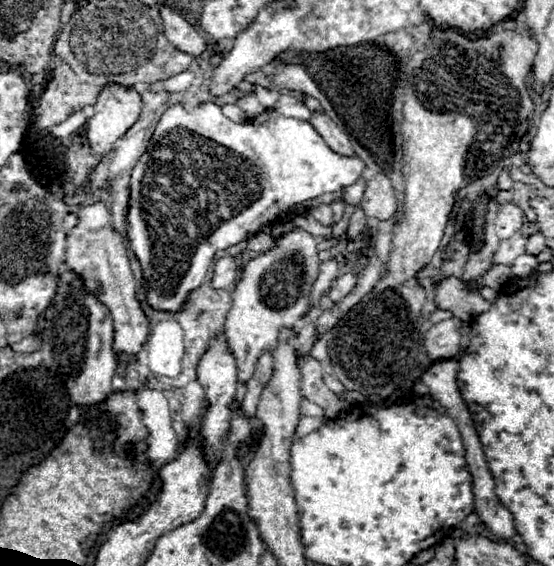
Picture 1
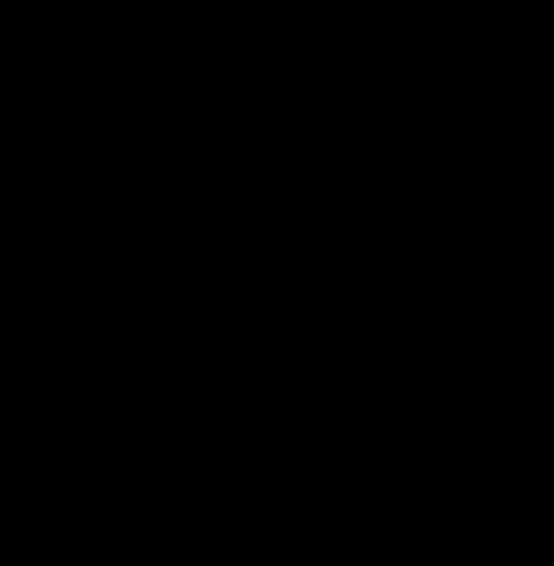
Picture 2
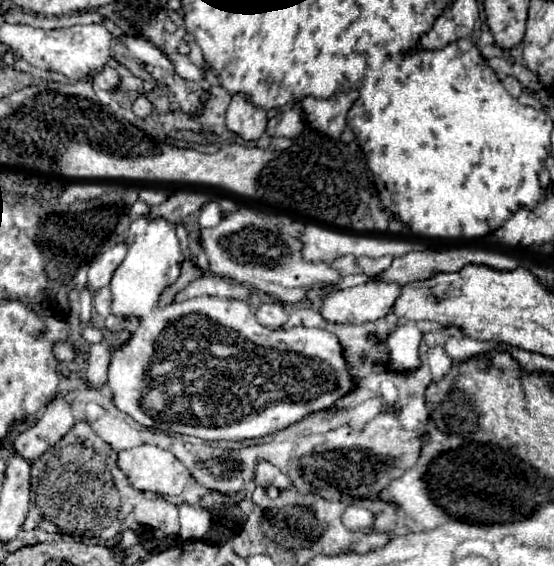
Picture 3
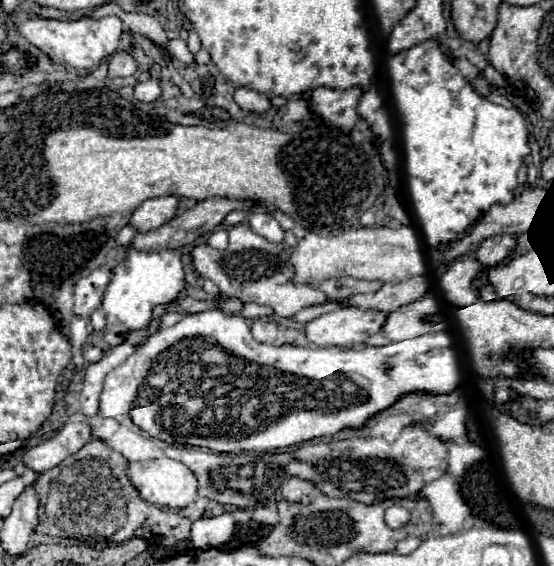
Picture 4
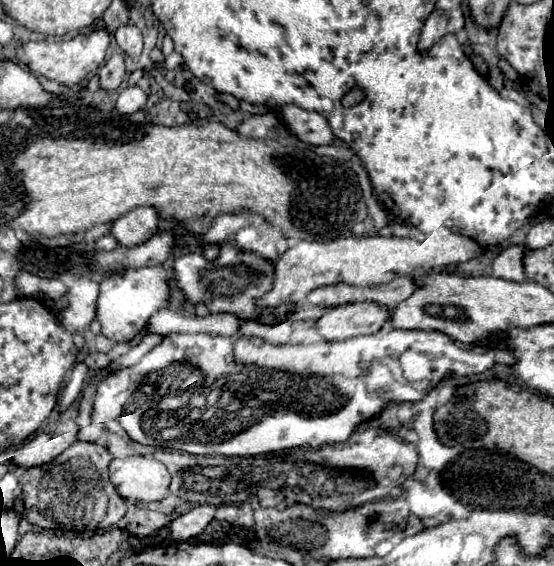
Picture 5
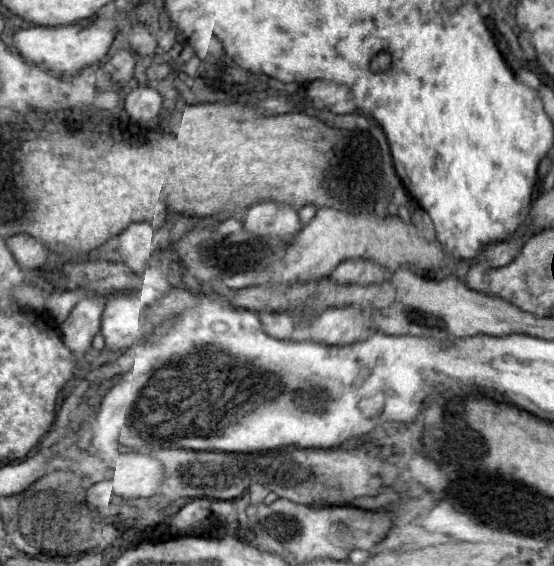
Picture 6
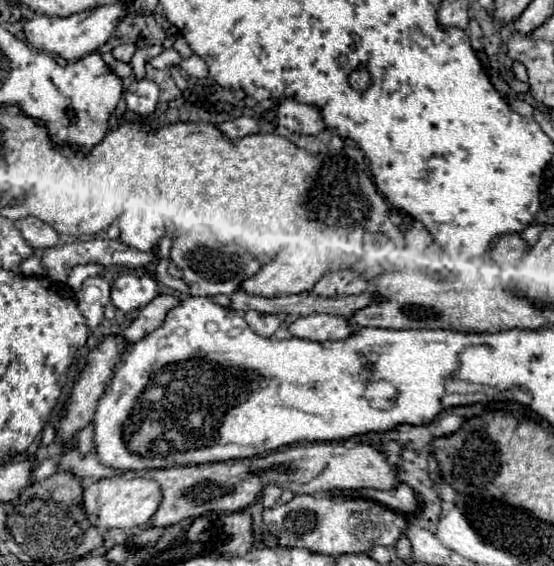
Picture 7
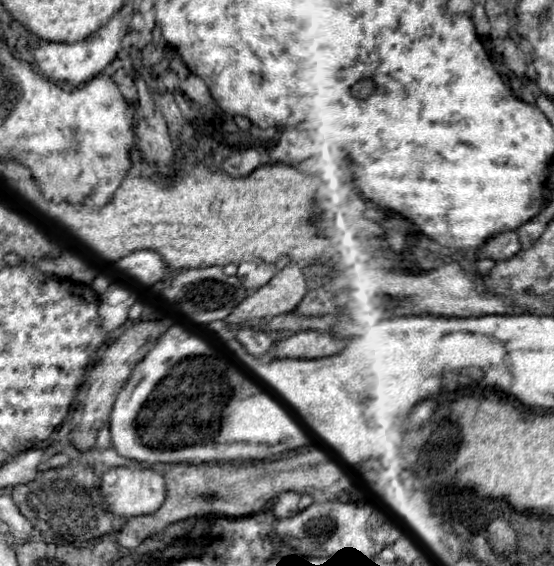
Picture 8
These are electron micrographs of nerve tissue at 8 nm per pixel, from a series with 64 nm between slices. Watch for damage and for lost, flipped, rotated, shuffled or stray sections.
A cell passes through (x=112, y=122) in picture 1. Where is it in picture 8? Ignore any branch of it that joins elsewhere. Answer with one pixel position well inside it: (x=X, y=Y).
(x=127, y=493)

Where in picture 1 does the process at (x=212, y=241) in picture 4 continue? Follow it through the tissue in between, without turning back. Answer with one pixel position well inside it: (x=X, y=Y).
(x=322, y=214)

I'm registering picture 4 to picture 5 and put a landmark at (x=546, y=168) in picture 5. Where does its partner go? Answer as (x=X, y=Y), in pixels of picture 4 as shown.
(x=499, y=184)

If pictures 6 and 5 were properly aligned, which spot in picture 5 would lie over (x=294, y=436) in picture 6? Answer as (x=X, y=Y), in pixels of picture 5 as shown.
(x=304, y=438)

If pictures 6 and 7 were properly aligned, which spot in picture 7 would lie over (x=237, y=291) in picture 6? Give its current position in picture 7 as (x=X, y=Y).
(x=228, y=296)

